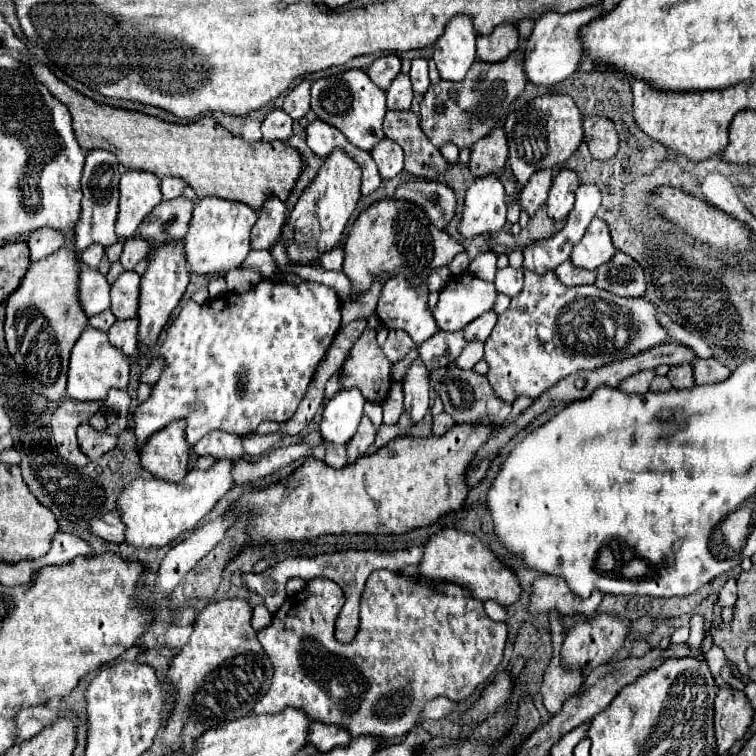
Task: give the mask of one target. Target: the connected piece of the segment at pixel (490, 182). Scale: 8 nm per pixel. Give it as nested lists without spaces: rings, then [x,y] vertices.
[[[496,175],[474,179],[464,195],[464,209],[458,225],[460,235],[474,239],[500,231],[506,223],[504,193],[504,185]]]

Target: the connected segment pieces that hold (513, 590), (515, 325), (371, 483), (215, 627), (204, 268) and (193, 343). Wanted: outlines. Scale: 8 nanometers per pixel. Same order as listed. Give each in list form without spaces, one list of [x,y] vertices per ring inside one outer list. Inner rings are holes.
[[[444,529],[436,535],[430,537],[426,543],[424,559],[418,565],[420,575],[428,579],[442,579],[442,581],[452,581],[458,583],[460,587],[468,589],[470,595],[474,595],[480,601],[498,601],[500,605],[508,607],[518,603],[522,595],[522,587],[518,583],[516,573],[506,567],[502,561],[496,559],[496,555],[472,533],[464,533],[458,529]]]
[[[524,271],[524,287],[522,291],[512,297],[510,307],[498,315],[498,323],[484,345],[484,359],[488,363],[488,383],[500,399],[506,403],[514,403],[518,395],[528,395],[536,399],[550,387],[554,387],[560,379],[586,369],[598,369],[604,363],[612,363],[616,359],[638,355],[662,341],[668,339],[664,327],[658,325],[654,303],[646,299],[626,299],[618,297],[610,291],[598,289],[596,285],[580,285],[580,287],[566,287],[558,281],[552,271],[534,273]],[[634,317],[642,317],[642,327],[636,325]],[[600,319],[608,319],[608,333],[604,331]]]
[[[462,423],[462,425],[454,425],[446,435],[442,437],[436,437],[436,435],[430,435],[430,437],[396,437],[392,439],[388,445],[384,445],[380,451],[372,453],[372,455],[364,455],[360,457],[356,463],[350,463],[346,467],[340,467],[340,469],[334,469],[330,465],[326,465],[324,461],[318,461],[314,457],[308,457],[306,463],[296,469],[288,479],[286,483],[274,483],[274,485],[268,485],[266,489],[260,489],[260,491],[248,491],[244,493],[240,499],[238,499],[238,505],[244,507],[246,511],[246,519],[248,519],[248,545],[254,545],[254,543],[264,543],[264,541],[302,541],[302,539],[312,539],[312,537],[318,537],[318,535],[326,535],[326,533],[372,533],[372,535],[390,535],[390,533],[408,533],[416,527],[424,527],[424,525],[432,525],[434,521],[438,521],[442,515],[450,513],[450,511],[458,511],[462,507],[462,503],[466,501],[468,497],[468,485],[466,485],[466,471],[474,459],[474,455],[478,453],[478,447],[482,443],[486,443],[486,439],[490,437],[490,433],[494,431],[494,427],[486,427],[486,423]]]
[[[240,597],[212,601],[198,613],[190,641],[168,669],[168,681],[176,689],[176,707],[164,727],[166,743],[192,743],[208,729],[252,713],[256,701],[268,691],[274,667],[266,651],[262,651],[250,621],[252,607]]]
[[[218,197],[200,199],[194,207],[190,229],[184,237],[188,269],[198,275],[206,275],[210,271],[220,269],[238,269],[250,253],[250,229],[256,223],[256,219],[258,213],[244,203]]]
[[[262,279],[246,293],[226,293],[202,305],[188,301],[166,329],[166,339],[160,345],[158,353],[164,359],[160,379],[152,385],[148,401],[134,409],[132,431],[136,447],[140,449],[156,431],[176,419],[186,421],[186,439],[190,447],[216,429],[244,437],[254,433],[262,421],[288,421],[304,399],[312,375],[338,329],[338,293],[334,287],[326,287],[322,283],[292,285],[286,281]]]

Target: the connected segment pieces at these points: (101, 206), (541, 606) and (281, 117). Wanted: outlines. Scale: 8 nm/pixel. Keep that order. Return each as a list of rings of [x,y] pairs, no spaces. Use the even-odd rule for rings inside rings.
[[[102,149],[88,151],[84,173],[82,173],[82,193],[84,193],[82,211],[74,227],[74,239],[76,239],[78,251],[84,251],[94,243],[102,247],[110,247],[120,241],[114,227],[116,215],[118,215],[118,181],[120,181],[120,173],[118,173],[116,157],[110,151],[102,151]]]
[[[550,575],[538,577],[532,589],[530,597],[530,611],[532,613],[550,613],[552,609],[558,609],[562,615],[584,615],[592,617],[602,601],[600,591],[592,591],[588,599],[578,599],[578,595],[572,595],[570,587],[566,587],[566,581],[554,579]]]
[[[272,109],[262,121],[262,139],[272,143],[272,141],[286,141],[290,137],[292,137],[290,115],[286,115],[284,109]]]

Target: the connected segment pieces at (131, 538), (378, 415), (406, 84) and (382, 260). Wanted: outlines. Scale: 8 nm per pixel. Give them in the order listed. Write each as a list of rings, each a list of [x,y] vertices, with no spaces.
[[[218,459],[206,471],[190,469],[186,473],[184,481],[180,481],[180,483],[170,483],[170,481],[162,481],[162,479],[136,479],[136,481],[132,481],[122,491],[122,497],[118,499],[118,511],[122,515],[124,525],[128,527],[126,543],[130,543],[134,547],[164,547],[164,545],[172,543],[178,535],[192,531],[214,509],[214,505],[236,485],[236,481],[232,479],[232,467],[234,467],[234,459]]]
[[[366,403],[366,405],[364,405],[364,413],[366,413],[370,419],[374,419],[374,425],[376,425],[376,427],[382,425],[382,407],[380,407],[378,403]]]
[[[400,73],[386,91],[386,97],[388,97],[386,107],[396,109],[396,111],[408,111],[410,103],[412,103],[412,95],[414,95],[412,93],[412,83],[410,83],[408,75]]]
[[[384,197],[364,209],[350,227],[344,243],[344,271],[354,283],[354,295],[362,295],[374,279],[404,277],[412,285],[426,283],[432,263],[440,263],[440,267],[448,265],[462,251],[464,245],[446,231],[436,229],[422,207],[406,199]]]

